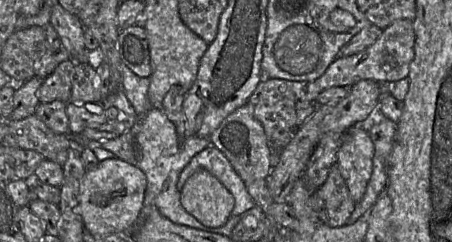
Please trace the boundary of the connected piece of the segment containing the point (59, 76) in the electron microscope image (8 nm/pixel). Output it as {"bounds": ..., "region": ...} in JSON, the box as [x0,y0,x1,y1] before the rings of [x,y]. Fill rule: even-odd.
{"bounds":[38,60,75,103],"region":[[[72,60],[61,62],[54,72],[44,79],[38,90],[40,103],[60,100],[70,102],[72,81],[75,74],[75,63]]]}

